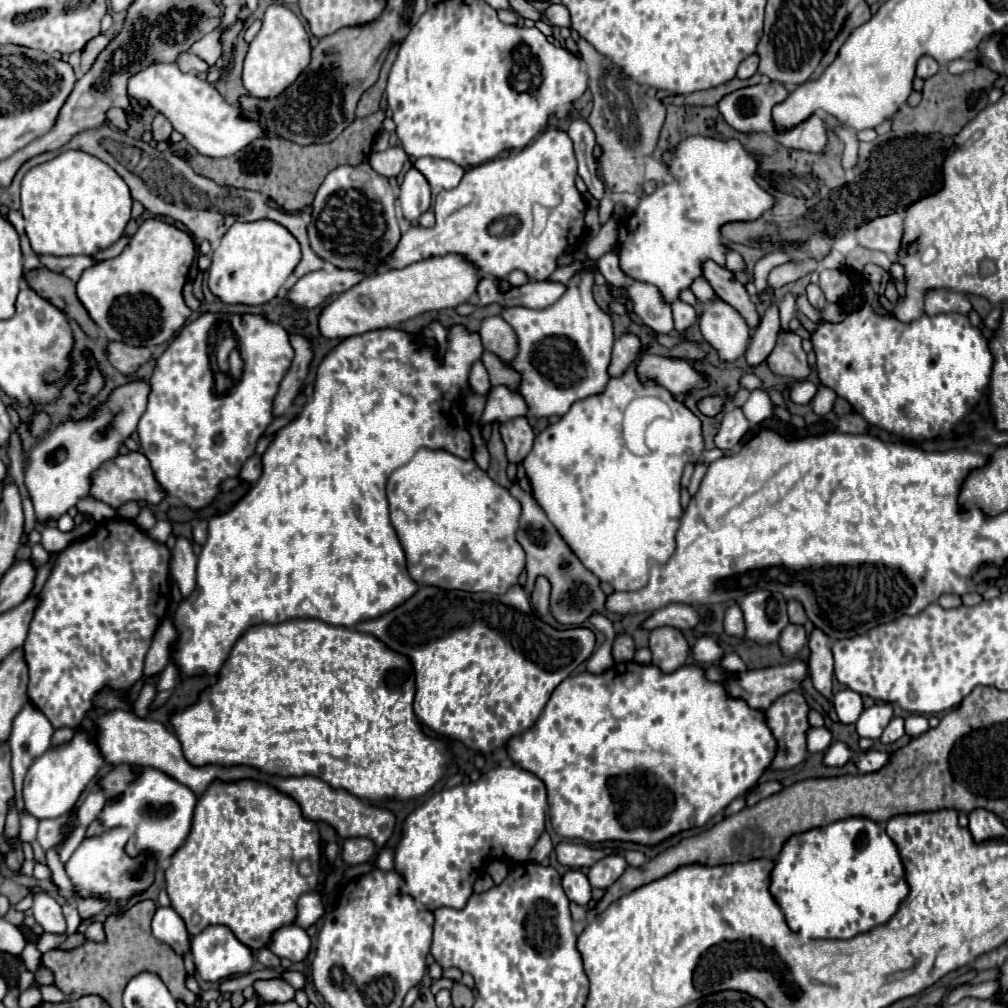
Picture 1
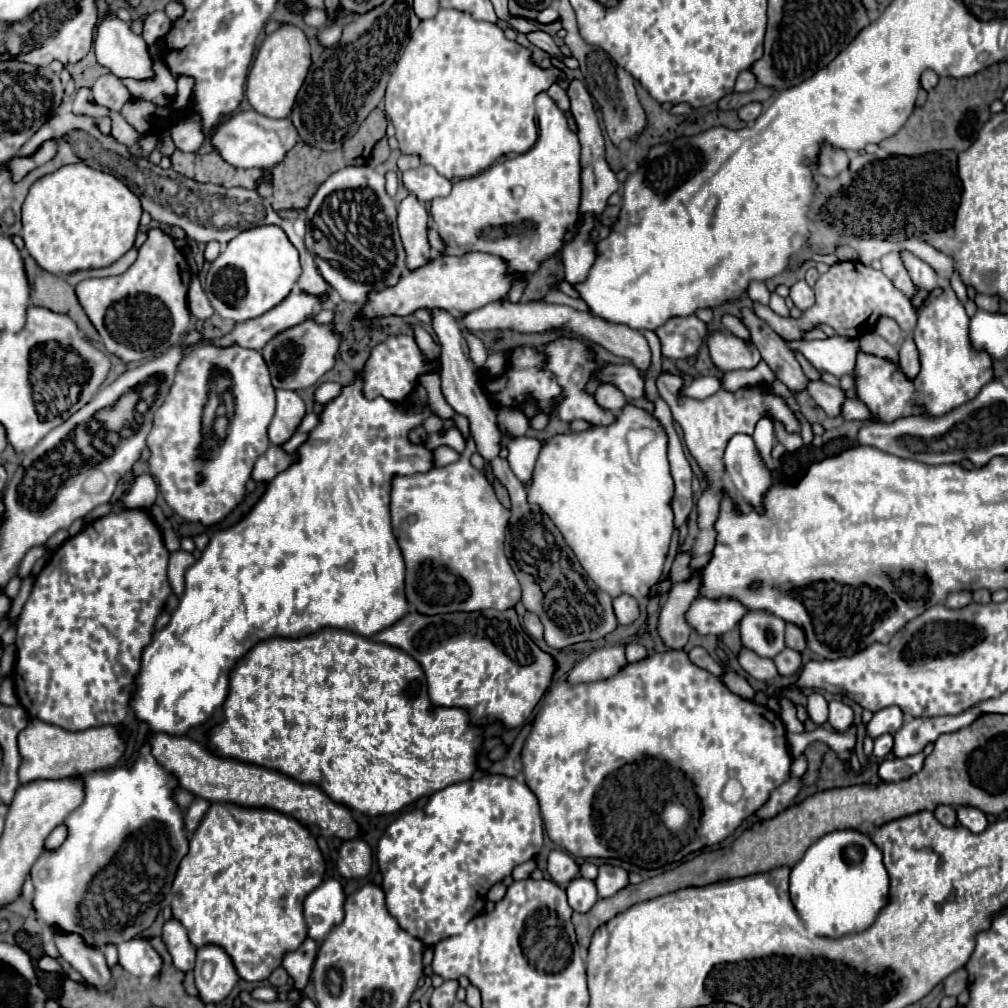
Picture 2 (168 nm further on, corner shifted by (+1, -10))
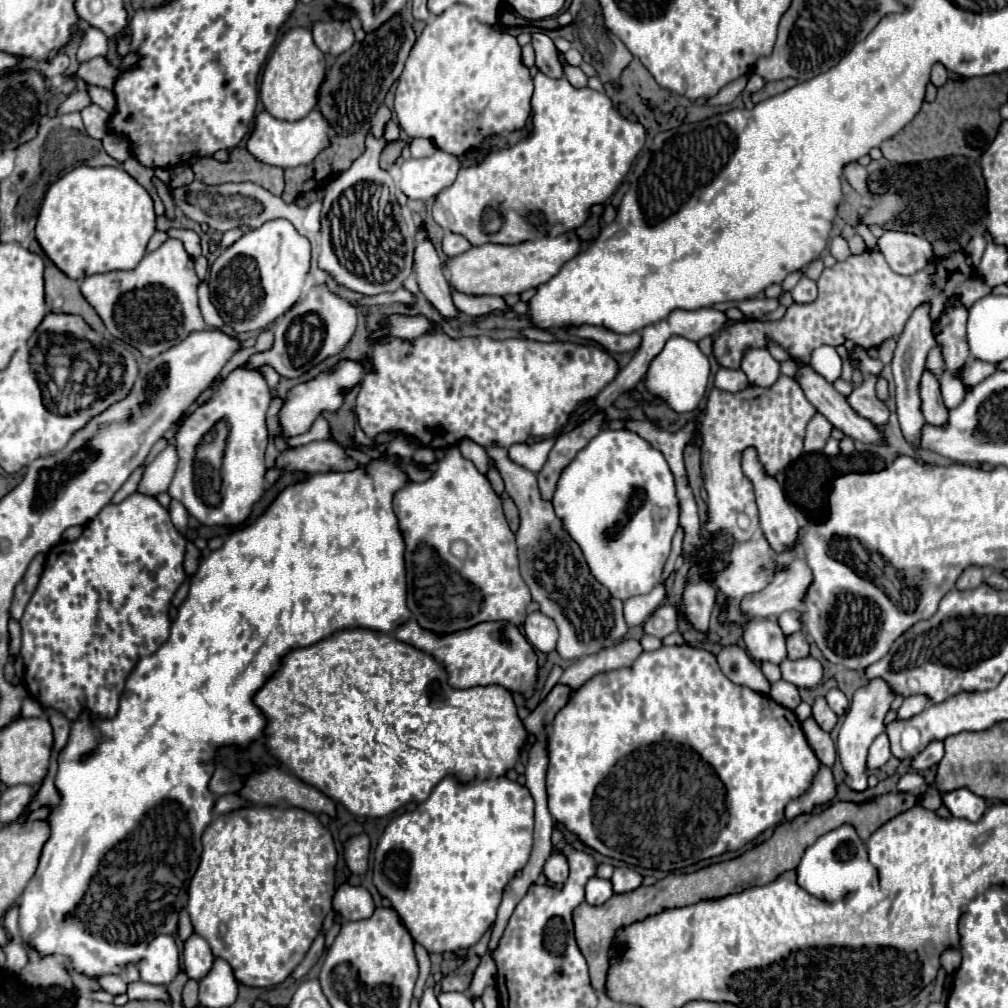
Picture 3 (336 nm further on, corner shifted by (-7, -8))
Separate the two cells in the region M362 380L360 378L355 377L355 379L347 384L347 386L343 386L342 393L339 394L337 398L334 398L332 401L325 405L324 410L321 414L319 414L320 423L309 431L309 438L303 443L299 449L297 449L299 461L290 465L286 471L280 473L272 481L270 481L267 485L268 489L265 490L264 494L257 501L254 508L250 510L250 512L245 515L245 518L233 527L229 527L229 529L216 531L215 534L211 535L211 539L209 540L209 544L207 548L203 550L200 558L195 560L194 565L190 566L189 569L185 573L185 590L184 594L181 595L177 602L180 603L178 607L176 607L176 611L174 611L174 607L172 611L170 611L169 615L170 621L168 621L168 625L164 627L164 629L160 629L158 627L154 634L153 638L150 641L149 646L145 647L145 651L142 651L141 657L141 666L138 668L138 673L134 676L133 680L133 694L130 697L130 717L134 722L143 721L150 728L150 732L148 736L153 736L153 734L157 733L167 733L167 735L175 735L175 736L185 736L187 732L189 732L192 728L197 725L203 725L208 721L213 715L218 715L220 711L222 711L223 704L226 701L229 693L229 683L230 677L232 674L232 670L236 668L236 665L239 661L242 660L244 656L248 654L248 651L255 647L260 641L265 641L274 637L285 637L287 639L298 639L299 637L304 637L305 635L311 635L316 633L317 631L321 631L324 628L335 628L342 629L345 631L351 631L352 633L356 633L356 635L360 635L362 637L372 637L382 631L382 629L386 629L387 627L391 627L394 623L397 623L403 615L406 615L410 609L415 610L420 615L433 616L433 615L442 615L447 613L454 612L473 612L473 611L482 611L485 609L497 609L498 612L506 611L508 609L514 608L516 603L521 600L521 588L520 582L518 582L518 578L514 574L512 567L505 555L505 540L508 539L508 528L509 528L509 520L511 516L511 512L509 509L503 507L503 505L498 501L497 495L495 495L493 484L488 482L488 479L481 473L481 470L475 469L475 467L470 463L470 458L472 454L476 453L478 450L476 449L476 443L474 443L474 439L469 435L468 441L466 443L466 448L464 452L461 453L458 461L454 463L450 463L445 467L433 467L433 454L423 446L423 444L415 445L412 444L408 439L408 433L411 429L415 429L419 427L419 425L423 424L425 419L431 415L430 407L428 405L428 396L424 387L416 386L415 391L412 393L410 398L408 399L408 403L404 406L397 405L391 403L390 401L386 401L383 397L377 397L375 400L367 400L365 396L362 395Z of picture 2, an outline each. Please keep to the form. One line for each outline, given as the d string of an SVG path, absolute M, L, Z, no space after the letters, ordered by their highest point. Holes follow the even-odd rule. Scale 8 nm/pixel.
M355 377L347 386L343 386L342 393L337 398L323 407L324 410L319 414L320 423L309 431L308 440L297 449L299 461L290 465L286 471L268 483L268 489L265 490L254 508L245 515L245 518L242 518L233 527L216 531L215 534L211 535L207 548L203 550L200 558L195 560L194 565L186 571L184 594L177 599L180 605L176 607L174 613L174 607L170 611L169 615L172 614L172 617L170 617L168 625L164 629L160 629L160 626L155 630L149 646L145 647L145 651L142 651L141 666L133 680L133 694L129 704L130 717L132 720L134 717L136 723L143 721L148 725L150 728L148 736L157 733L185 736L192 728L203 725L213 715L218 715L228 697L232 670L260 641L274 637L298 639L324 628L342 629L369 638L382 629L391 627L410 611L410 605L405 597L405 562L391 527L391 487L395 476L427 473L433 469L432 452L426 449L423 444L415 445L408 439L409 431L419 427L431 415L428 396L424 387L418 384L408 399L408 403L404 406L396 406L383 397L377 397L371 401L365 399L365 396L362 395L362 385L362 380Z
M468 436L466 448L458 461L445 467L433 467L427 473L395 476L391 487L391 527L405 562L405 597L410 609L433 616L454 612L473 612L514 608L521 600L518 578L505 555L505 540L511 512L495 495L493 484L470 463L476 443Z

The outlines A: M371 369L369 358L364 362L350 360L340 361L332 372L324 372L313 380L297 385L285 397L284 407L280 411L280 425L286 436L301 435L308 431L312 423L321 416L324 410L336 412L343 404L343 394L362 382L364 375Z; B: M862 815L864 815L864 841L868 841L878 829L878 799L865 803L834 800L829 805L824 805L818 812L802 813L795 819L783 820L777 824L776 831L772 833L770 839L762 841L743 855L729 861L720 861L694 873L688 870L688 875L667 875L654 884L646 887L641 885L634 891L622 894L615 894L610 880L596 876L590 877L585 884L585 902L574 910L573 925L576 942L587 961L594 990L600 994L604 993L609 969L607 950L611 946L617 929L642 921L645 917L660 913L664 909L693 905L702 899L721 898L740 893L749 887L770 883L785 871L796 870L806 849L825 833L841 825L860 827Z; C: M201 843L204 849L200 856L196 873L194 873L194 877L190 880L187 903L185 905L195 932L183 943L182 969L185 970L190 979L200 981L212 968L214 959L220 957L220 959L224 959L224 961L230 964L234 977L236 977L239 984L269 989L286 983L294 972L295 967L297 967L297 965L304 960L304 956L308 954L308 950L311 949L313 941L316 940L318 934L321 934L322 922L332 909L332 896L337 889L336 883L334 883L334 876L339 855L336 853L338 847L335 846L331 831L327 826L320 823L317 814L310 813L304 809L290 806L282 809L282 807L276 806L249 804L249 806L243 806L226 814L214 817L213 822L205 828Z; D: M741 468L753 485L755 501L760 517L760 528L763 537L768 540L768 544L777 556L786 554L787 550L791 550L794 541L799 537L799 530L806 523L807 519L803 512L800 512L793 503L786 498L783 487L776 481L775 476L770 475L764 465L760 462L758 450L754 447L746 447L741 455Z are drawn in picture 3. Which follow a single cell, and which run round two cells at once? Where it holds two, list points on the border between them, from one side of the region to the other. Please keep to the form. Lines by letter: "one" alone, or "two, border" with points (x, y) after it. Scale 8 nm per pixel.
A: one
B: two, border (614, 894), (602, 904), (592, 905), (587, 904), (585, 901)
C: two, border (195, 932), (207, 943), (214, 958)
D: one

